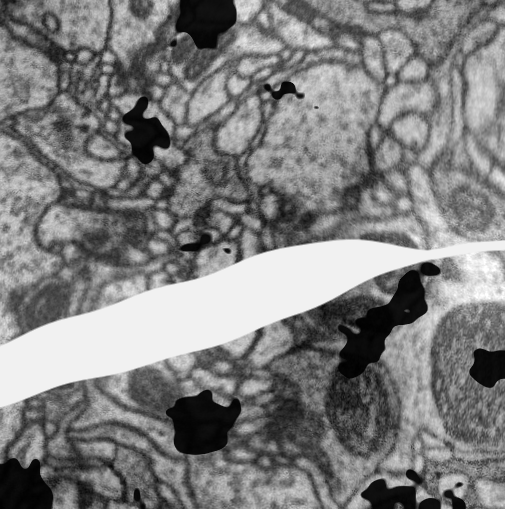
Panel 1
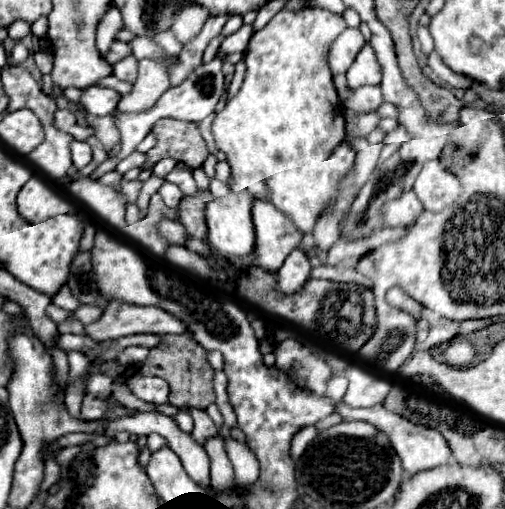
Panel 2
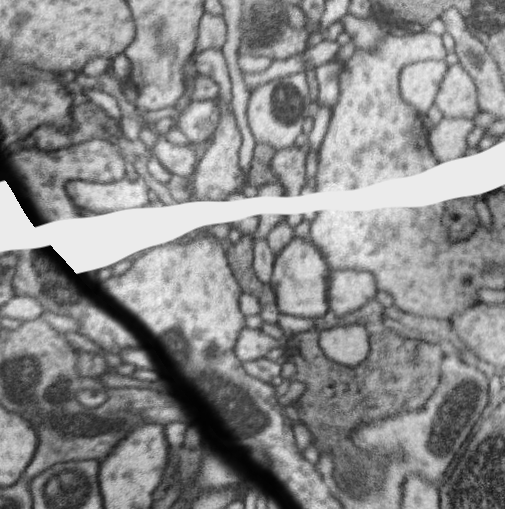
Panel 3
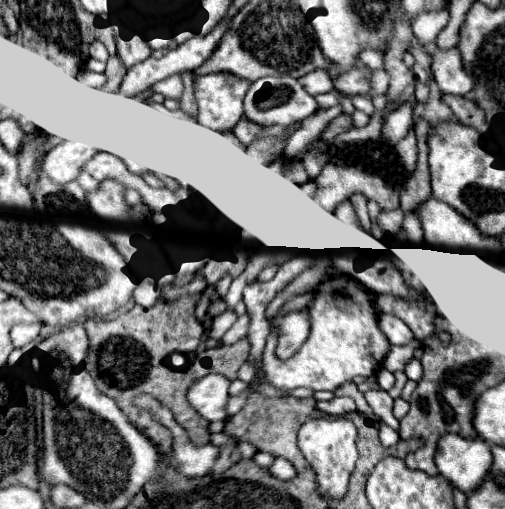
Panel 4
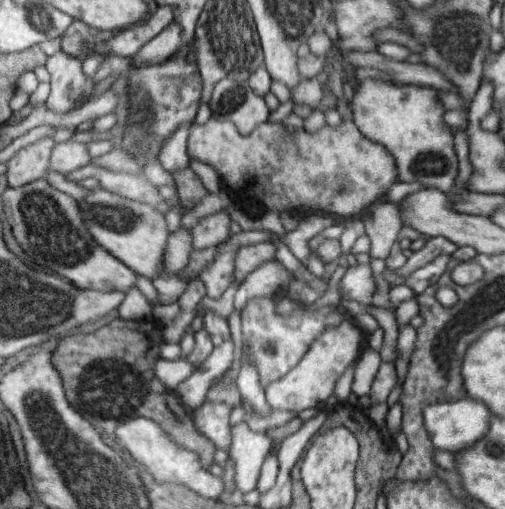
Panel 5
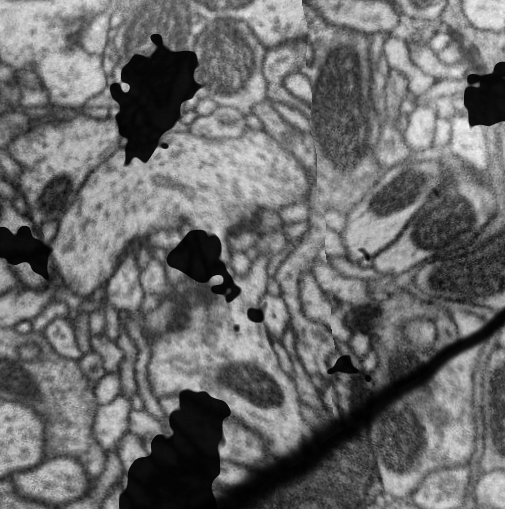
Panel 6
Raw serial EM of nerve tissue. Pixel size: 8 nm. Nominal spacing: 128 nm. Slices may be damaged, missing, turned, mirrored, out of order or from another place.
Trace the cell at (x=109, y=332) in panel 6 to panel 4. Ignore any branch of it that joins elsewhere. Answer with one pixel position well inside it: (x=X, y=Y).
(x=411, y=226)

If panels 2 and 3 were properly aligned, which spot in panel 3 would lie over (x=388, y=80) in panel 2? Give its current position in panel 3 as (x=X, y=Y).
(x=478, y=100)

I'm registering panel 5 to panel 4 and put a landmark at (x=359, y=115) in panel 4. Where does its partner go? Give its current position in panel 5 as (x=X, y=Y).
(x=305, y=120)

